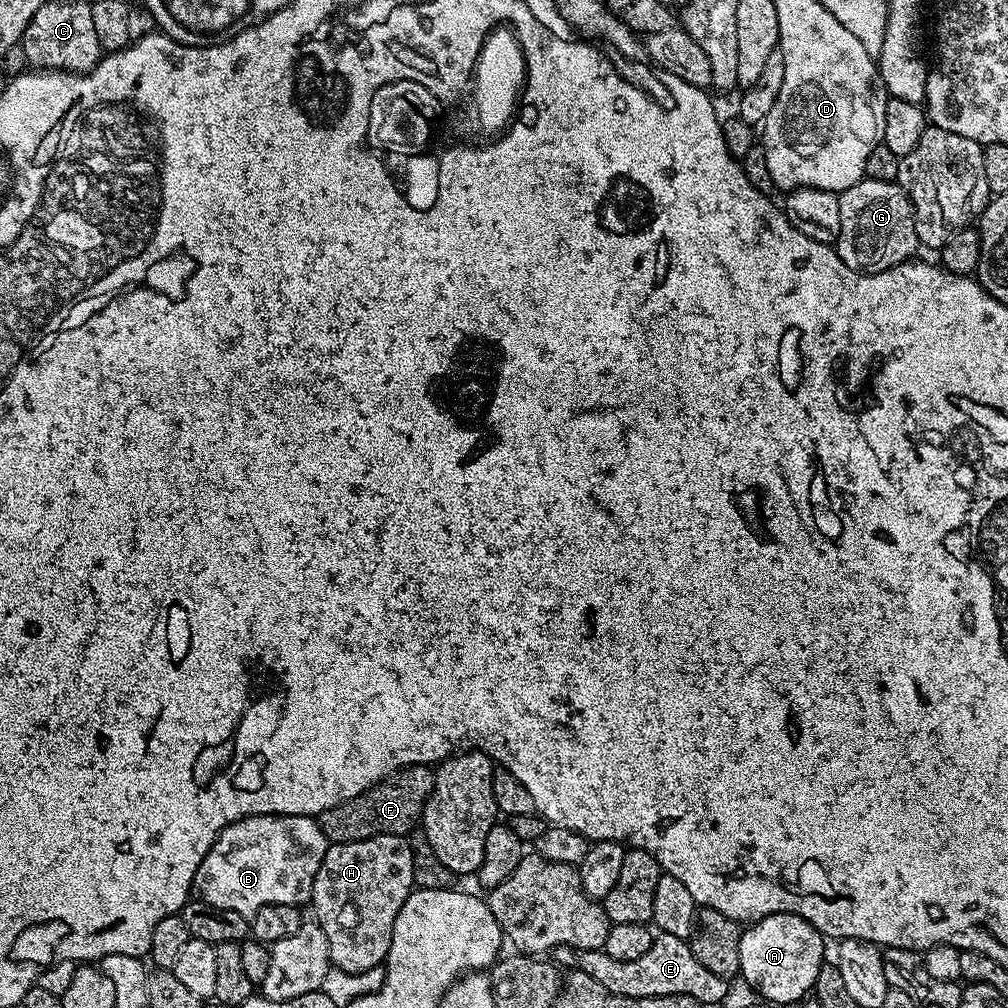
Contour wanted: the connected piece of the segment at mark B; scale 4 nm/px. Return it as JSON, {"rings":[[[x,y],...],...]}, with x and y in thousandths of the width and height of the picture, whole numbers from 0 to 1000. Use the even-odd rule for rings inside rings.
{"rings":[[[246,810],[221,821],[194,865],[193,884],[197,892],[220,903],[236,903],[251,910],[269,897],[302,899],[309,894],[312,871],[321,854],[327,835],[309,810]]]}

